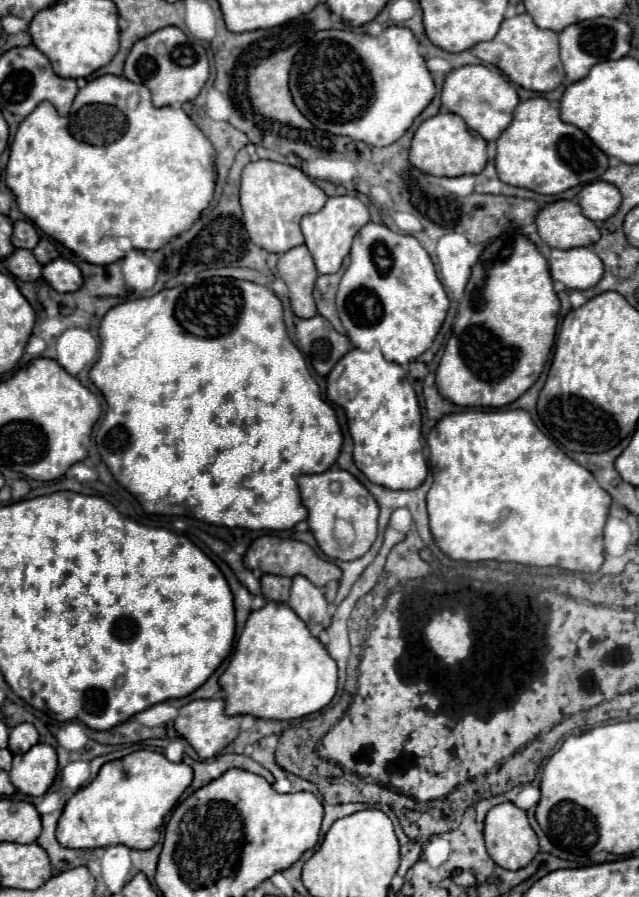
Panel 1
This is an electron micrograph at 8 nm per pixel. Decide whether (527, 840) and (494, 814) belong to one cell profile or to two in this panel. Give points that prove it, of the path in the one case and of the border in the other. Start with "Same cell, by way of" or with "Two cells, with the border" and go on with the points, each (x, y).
Same cell, by way of (510, 826)

